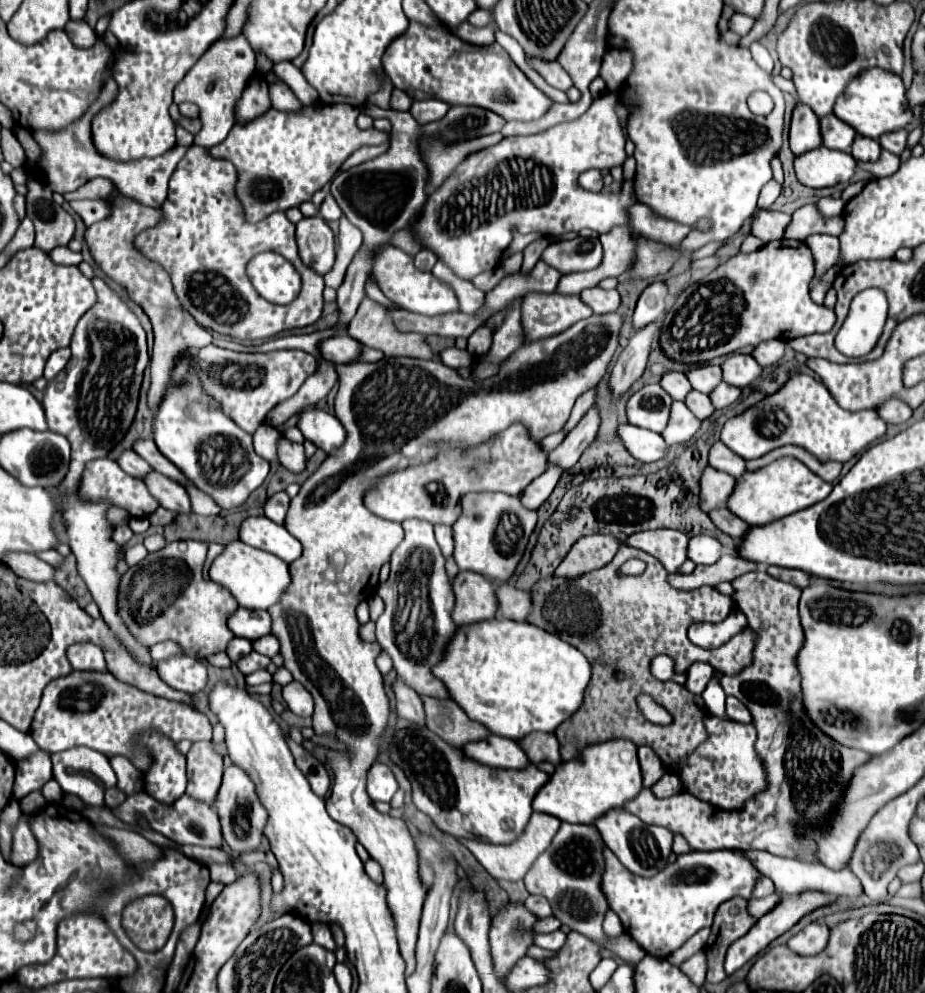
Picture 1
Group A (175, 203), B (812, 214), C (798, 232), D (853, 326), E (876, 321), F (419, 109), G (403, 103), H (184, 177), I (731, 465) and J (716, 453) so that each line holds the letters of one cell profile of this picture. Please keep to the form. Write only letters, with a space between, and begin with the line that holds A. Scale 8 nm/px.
A H
B C
D E
F
G
I J

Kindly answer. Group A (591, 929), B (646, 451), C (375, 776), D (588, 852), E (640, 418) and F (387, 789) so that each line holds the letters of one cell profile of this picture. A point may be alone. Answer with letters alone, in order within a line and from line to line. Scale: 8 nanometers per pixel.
A D
B
C F
E

